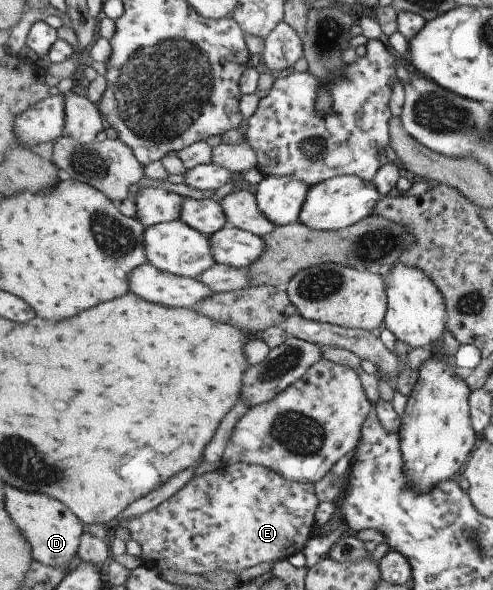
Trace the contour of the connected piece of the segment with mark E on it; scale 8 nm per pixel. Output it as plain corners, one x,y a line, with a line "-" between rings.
224,464
223,467
194,476
164,504
138,518
122,520
119,526
126,528
131,538
142,545
143,564
152,569
168,568
186,574
226,570
240,574
258,564
278,562
302,552
316,528
320,527
316,525
318,506
320,500
316,496
315,484
288,480
262,465

